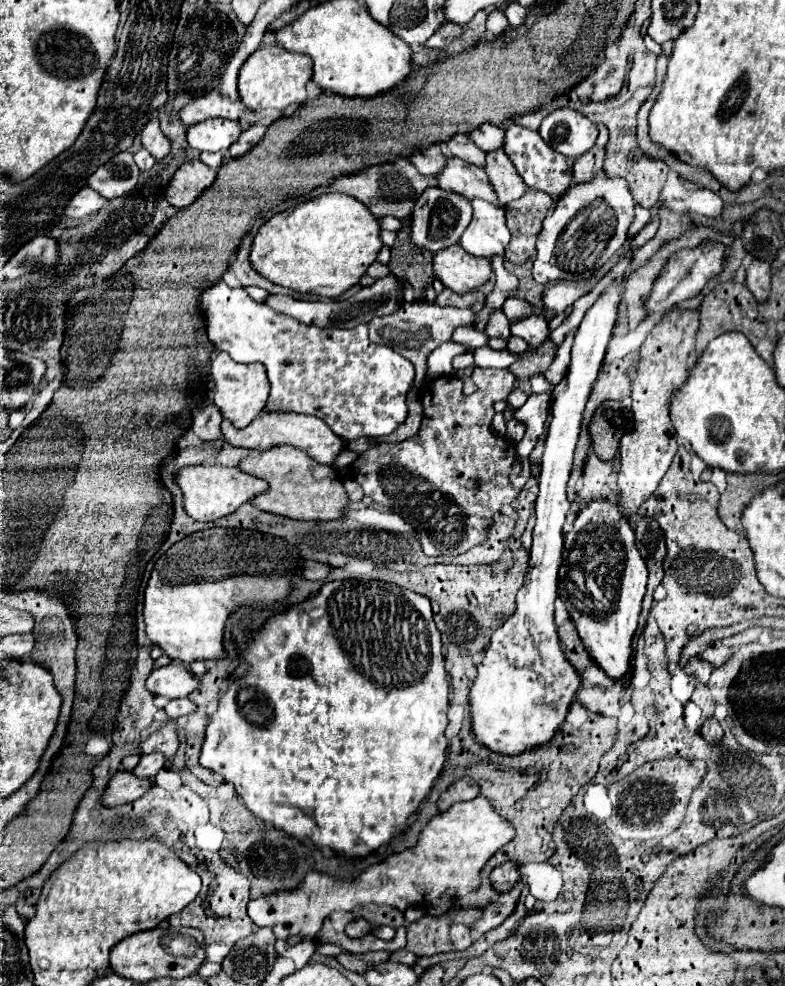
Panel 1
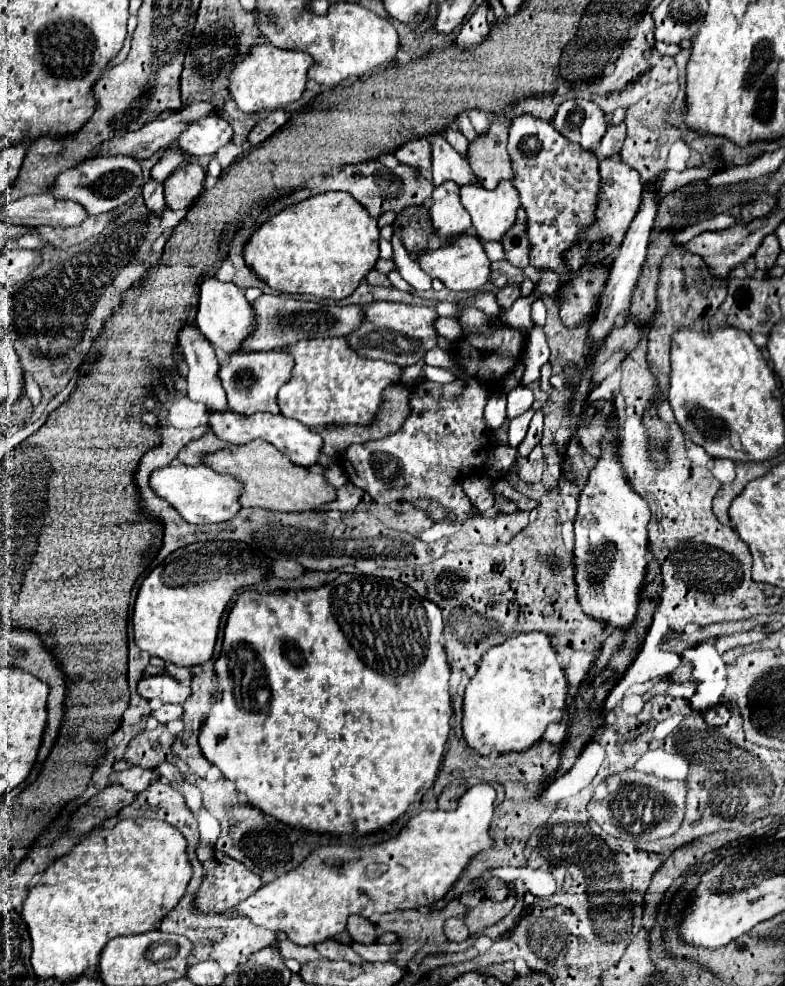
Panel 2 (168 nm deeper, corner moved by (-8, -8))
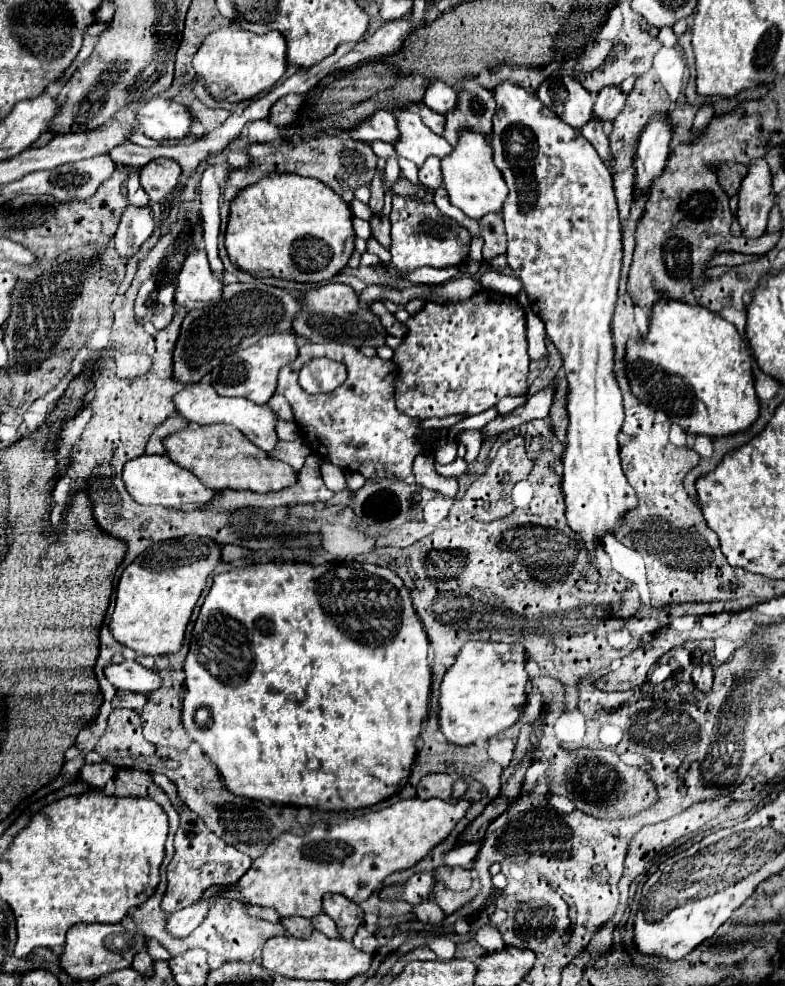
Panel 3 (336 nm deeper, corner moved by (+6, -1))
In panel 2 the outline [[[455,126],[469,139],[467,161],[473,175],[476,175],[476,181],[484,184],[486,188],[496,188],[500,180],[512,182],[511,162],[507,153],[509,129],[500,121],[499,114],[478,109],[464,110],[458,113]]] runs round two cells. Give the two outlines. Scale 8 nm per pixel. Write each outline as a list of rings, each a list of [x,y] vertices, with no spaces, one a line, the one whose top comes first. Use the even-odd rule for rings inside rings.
[[[478,109],[464,110],[458,113],[455,126],[466,139],[474,140],[489,131],[492,113]]]
[[[492,114],[489,131],[469,140],[467,161],[476,181],[486,188],[496,188],[500,180],[512,182],[513,174],[507,141],[509,129],[500,121],[499,114]]]

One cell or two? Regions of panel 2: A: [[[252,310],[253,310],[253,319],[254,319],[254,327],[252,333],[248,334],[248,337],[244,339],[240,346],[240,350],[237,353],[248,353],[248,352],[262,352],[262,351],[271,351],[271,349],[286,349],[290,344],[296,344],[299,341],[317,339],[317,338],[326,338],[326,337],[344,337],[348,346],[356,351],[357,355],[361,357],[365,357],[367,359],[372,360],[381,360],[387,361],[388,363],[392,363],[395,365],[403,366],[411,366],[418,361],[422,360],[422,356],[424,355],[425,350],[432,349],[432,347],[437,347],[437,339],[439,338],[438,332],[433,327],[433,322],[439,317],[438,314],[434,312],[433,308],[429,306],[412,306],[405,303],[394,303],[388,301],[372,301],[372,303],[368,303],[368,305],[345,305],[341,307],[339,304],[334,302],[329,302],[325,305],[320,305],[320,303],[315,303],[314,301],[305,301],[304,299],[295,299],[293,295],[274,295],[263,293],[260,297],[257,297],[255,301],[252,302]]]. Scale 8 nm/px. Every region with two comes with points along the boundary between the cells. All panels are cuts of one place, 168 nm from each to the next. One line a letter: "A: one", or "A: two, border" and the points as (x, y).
A: two, border (364, 307), (363, 318), (357, 327), (344, 337)

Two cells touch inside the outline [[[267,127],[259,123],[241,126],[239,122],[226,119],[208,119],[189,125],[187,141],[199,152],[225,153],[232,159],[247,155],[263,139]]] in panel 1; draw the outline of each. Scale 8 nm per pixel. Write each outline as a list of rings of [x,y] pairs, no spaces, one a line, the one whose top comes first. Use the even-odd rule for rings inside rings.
[[[208,119],[189,125],[187,141],[192,149],[199,152],[227,152],[227,149],[243,136],[244,126],[226,119]]]
[[[259,123],[246,125],[243,130],[243,136],[240,138],[239,142],[229,147],[225,156],[237,159],[242,157],[242,155],[247,155],[247,153],[249,153],[253,147],[256,147],[261,139],[263,139],[266,130],[267,127]]]

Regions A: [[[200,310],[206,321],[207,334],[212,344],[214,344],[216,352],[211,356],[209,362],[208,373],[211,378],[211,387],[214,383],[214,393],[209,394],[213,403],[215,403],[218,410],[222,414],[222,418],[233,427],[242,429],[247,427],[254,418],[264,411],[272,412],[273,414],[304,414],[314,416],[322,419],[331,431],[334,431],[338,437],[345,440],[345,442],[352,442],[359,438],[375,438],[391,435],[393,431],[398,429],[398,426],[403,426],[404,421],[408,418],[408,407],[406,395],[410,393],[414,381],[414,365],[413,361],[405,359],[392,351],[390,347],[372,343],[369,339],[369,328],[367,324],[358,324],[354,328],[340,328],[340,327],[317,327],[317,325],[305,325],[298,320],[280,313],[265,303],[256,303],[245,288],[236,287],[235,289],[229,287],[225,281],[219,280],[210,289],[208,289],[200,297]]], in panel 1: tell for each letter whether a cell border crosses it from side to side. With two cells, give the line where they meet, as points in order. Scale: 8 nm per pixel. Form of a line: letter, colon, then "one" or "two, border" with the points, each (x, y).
A: two, border (216, 351), (229, 354), (238, 362), (258, 362), (264, 368), (268, 382), (265, 410)

